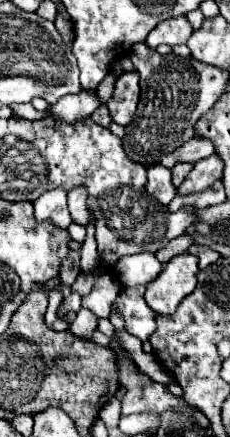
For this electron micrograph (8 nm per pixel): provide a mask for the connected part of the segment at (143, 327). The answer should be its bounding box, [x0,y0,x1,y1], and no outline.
[114,286,156,340]

